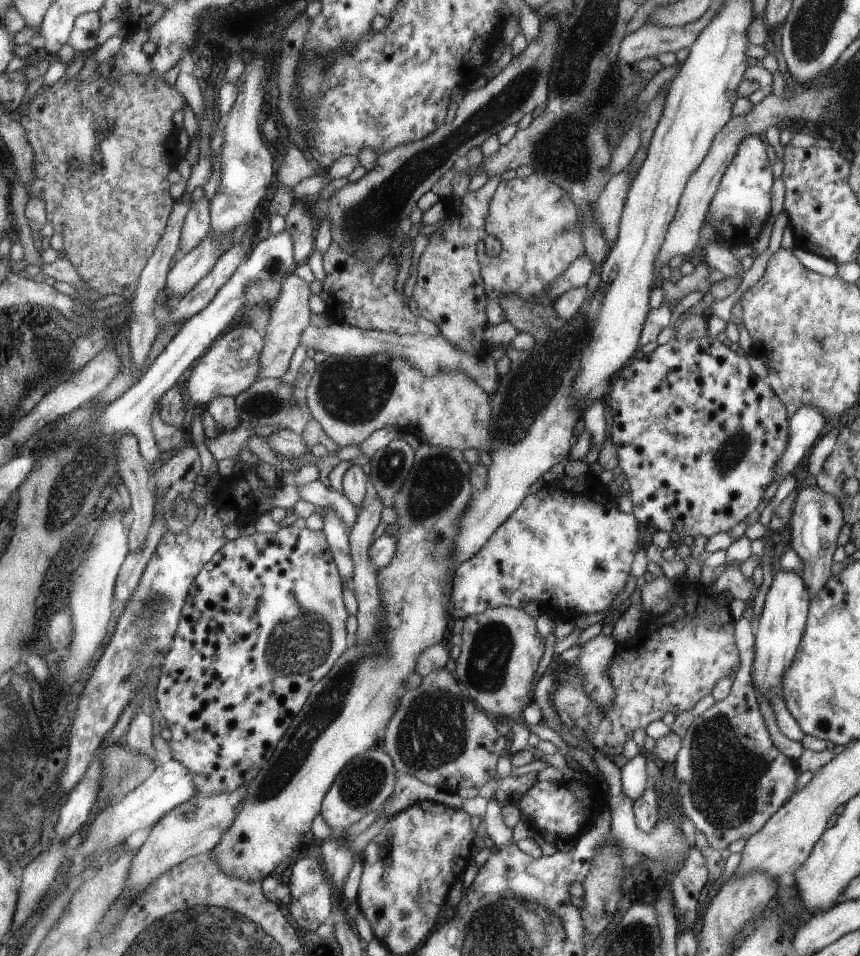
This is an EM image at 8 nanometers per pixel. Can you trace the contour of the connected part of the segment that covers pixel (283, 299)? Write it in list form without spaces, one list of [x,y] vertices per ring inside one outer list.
[[[287,275],[281,281],[281,292],[279,298],[270,307],[270,321],[263,334],[262,352],[259,352],[259,371],[258,378],[280,378],[289,366],[293,351],[299,345],[299,334],[309,323],[310,297],[309,284],[300,280],[295,275]]]

